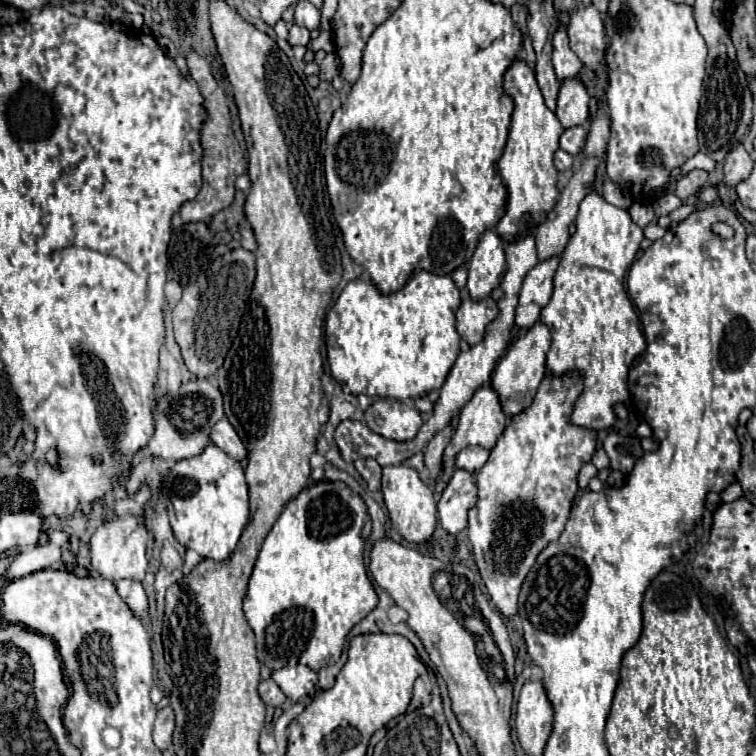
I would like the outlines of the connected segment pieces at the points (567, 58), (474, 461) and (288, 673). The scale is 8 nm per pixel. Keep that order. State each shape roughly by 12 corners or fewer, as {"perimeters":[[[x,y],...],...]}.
{"perimeters":[[[564,23],[552,35],[552,63],[560,81],[578,75],[582,61],[568,45]],[[464,447],[456,467],[476,473],[488,459],[484,447]],[[306,665],[272,671],[290,701],[314,695],[318,677]]]}

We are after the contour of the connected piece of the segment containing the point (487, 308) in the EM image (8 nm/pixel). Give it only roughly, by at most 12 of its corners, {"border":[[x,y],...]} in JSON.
{"border":[[468,297],[456,311],[456,329],[468,345],[480,343],[498,315],[492,297]]}

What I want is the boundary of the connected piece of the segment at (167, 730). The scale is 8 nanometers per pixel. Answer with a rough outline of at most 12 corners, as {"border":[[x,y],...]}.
{"border":[[170,707],[158,711],[154,743],[164,751],[172,747],[174,713]]}

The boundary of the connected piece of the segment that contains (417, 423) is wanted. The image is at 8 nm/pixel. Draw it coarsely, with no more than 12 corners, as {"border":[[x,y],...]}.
{"border":[[376,399],[364,421],[374,433],[410,441],[422,427],[412,401]]}

